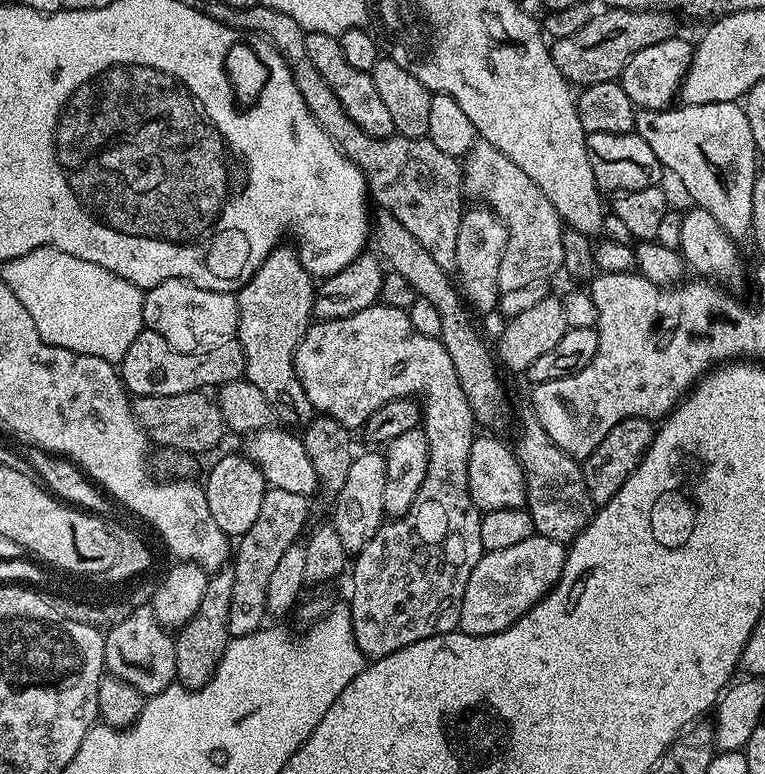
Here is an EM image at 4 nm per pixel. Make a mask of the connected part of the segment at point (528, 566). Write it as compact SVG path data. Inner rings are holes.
M539 534L526 538L526 542L518 542L518 546L509 546L506 550L485 552L474 566L474 570L470 570L470 582L466 582L459 631L475 636L485 636L486 634L498 634L509 628L514 622L518 622L518 618L526 615L556 585L564 569L565 555L565 545Z

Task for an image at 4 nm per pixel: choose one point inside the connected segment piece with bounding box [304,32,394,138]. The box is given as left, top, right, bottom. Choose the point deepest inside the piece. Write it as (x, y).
(355, 90)

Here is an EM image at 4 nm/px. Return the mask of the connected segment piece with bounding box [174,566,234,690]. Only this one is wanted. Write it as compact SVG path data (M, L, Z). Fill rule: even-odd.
M231 566L219 568L217 572L211 573L206 586L206 594L202 594L202 603L198 610L194 610L194 618L186 622L184 627L175 633L176 641L176 680L185 688L198 689L210 682L210 678L216 672L217 666L224 653L224 648L229 642L228 623L230 622L230 594L234 590L234 570Z

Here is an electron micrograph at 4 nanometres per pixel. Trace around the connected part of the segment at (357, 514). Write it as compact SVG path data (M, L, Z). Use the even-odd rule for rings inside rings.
M364 450L355 457L347 471L346 480L342 482L340 492L334 497L336 509L330 516L330 523L338 530L338 538L342 538L342 546L350 554L355 554L374 538L381 524L385 523L384 495L386 494L386 462L384 452L380 450Z

